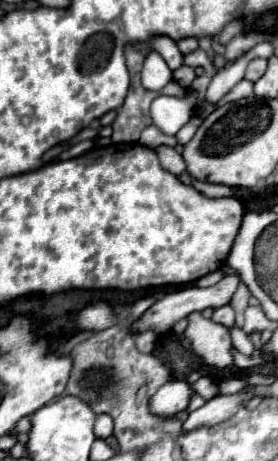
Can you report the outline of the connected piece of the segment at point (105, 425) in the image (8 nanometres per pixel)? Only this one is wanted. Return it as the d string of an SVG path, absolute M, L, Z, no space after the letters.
M97 415L95 419L95 435L99 439L107 439L113 433L113 419L109 415Z

